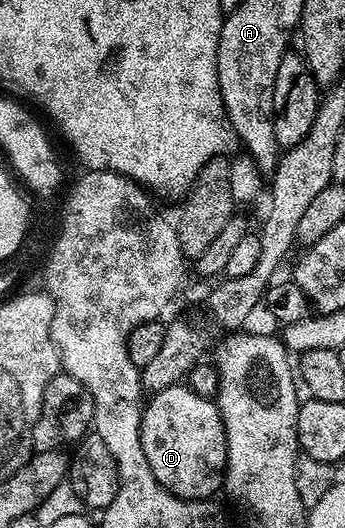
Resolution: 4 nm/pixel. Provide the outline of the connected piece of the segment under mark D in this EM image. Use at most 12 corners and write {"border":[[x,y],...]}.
{"border":[[162,391],[135,418],[146,471],[211,498],[224,439],[211,400]]}

